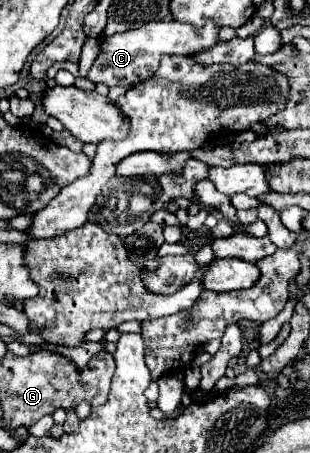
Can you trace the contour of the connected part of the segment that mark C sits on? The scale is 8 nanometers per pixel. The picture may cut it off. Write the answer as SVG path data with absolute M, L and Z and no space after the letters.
M152 21L144 23L140 29L114 33L110 37L100 39L100 51L94 61L94 65L88 71L88 79L92 83L104 83L108 87L112 85L136 85L144 79L150 79L158 65L160 55L190 55L204 49L210 49L218 39L218 29L212 21L206 23L202 31L194 31L188 23L178 21Z

